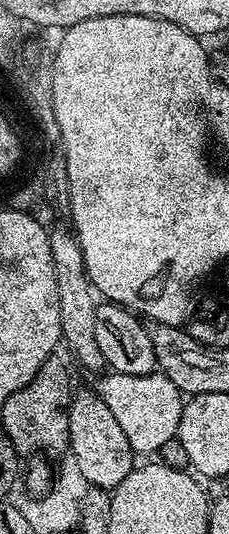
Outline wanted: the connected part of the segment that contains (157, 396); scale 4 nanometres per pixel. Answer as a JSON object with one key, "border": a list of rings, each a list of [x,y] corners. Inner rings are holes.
{"border":[[[109,372],[108,378],[98,386],[106,407],[110,407],[115,421],[122,427],[130,443],[133,454],[150,453],[156,455],[162,443],[176,436],[180,416],[184,410],[185,398],[178,387],[162,372],[150,375],[122,375]]]}

